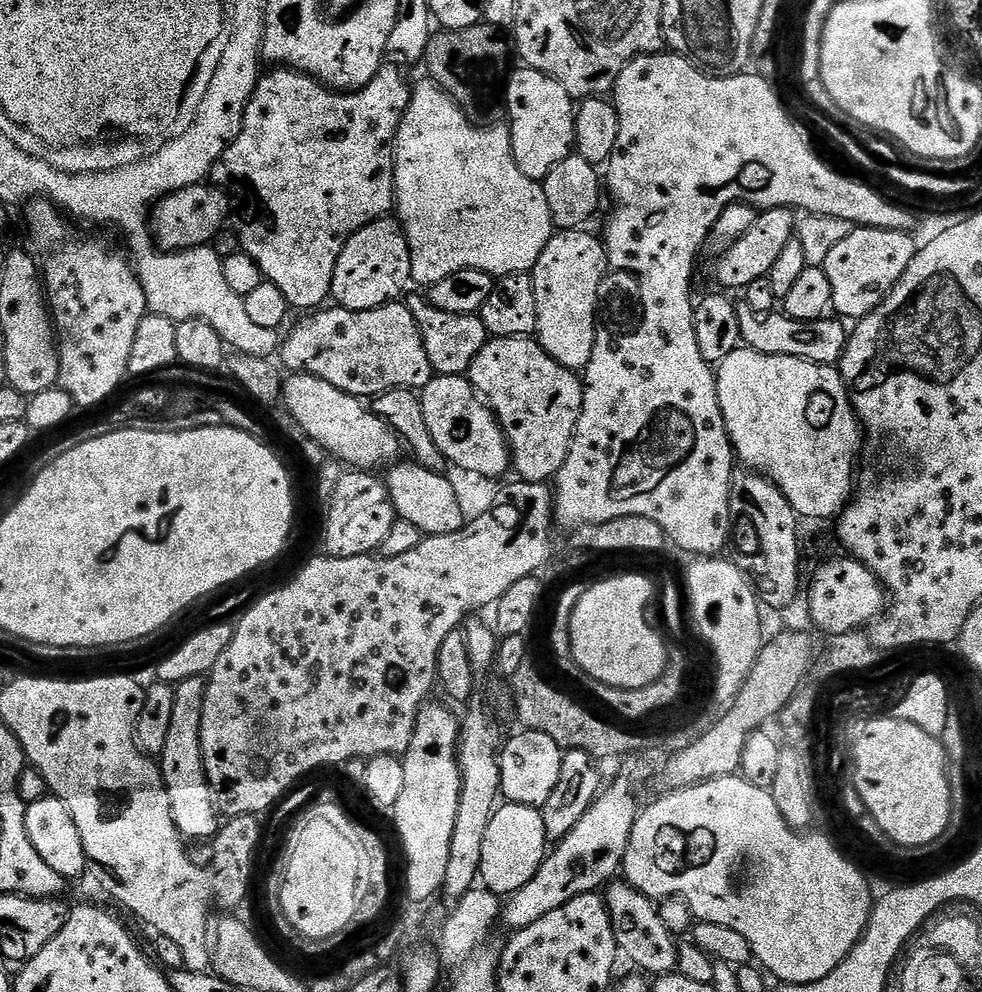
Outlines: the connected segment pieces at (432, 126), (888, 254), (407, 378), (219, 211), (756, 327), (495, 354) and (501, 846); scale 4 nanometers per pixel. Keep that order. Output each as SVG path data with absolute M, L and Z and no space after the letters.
M424 78L420 85L415 85L412 88L410 106L404 112L400 129L396 135L396 203L394 212L410 246L413 285L431 286L442 282L442 278L450 278L450 274L458 274L462 270L482 270L494 278L513 276L519 272L531 273L538 258L542 258L542 250L546 250L550 238L554 235L550 202L546 202L544 185L541 181L526 178L526 174L522 174L522 170L518 170L518 162L514 162L512 136L508 133L507 123L500 122L497 128L492 128L489 132L483 132L484 130L483 127L473 124L464 113L463 108L448 93L442 91L437 84L432 83L431 79Z
M856 226L848 237L839 241L838 246L826 255L823 269L826 278L830 278L831 311L837 317L849 316L852 322L859 322L871 314L891 294L892 288L900 281L902 274L906 274L906 266L910 266L910 262L917 254L918 244L915 244L910 237L908 232Z
M393 302L361 312L331 307L305 315L308 317L298 321L292 333L283 337L278 360L285 369L289 368L289 373L322 378L322 382L330 382L330 386L338 386L338 390L361 398L375 398L395 388L422 390L431 382L434 373L430 358L426 358L426 346L422 342L418 322L414 322L414 314L410 314L407 303Z
M201 182L172 192L157 200L150 212L150 231L157 248L166 252L186 252L189 248L211 245L230 220L230 200L221 189Z
M741 303L738 307L740 338L747 347L758 350L762 354L802 358L815 364L839 365L850 335L849 329L847 327L844 329L839 323L843 324L836 318L802 322L785 316L780 310L755 312L750 310L750 306L746 303Z
M527 336L492 338L478 350L466 379L492 409L508 441L510 464L526 484L548 484L562 470L576 436L584 385L575 371L550 358L540 341Z
M503 803L488 820L485 841L482 842L481 885L501 898L512 895L533 880L547 853L548 839L539 809Z

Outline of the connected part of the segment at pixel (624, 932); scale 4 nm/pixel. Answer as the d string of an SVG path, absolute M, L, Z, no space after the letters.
M612 882L607 885L604 905L608 908L610 922L614 926L617 949L624 952L637 964L639 971L653 976L669 975L677 967L679 945L674 942L669 928L656 910L655 901L641 894L627 882Z

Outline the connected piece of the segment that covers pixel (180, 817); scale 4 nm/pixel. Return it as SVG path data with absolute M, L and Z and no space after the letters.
M205 677L186 678L174 687L174 711L170 722L166 747L158 757L160 773L164 779L164 789L170 798L170 810L174 826L181 836L192 840L208 840L215 837L222 827L222 817L216 811L212 791L206 778L202 758L202 710L206 702L208 685Z

